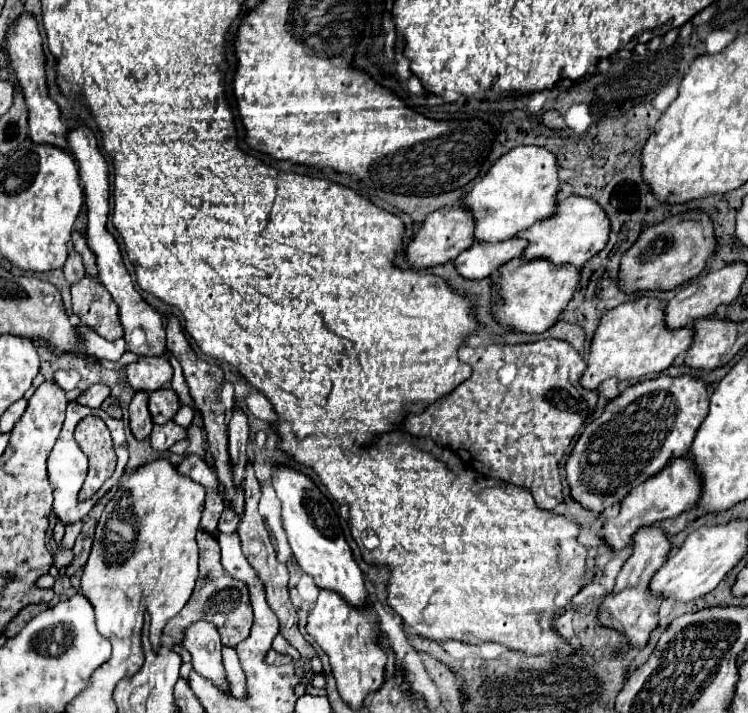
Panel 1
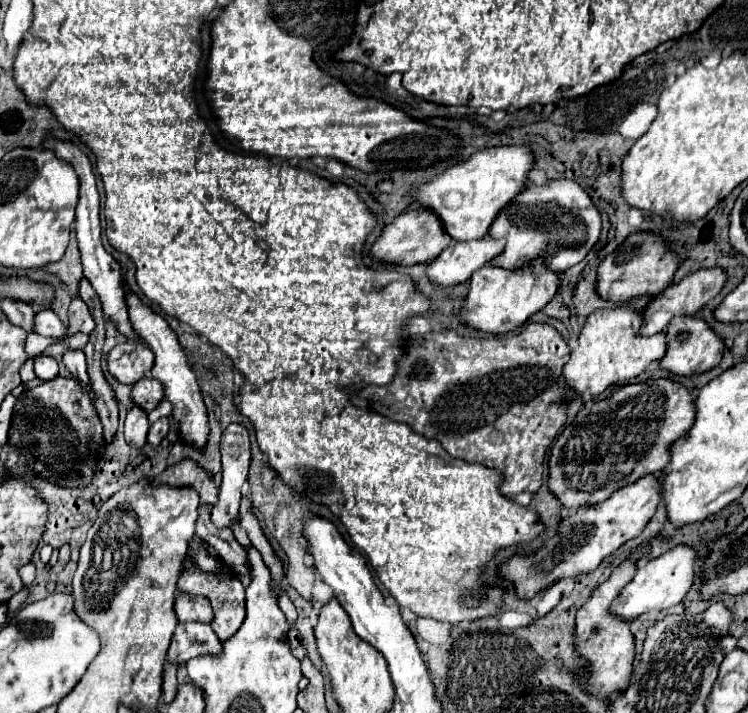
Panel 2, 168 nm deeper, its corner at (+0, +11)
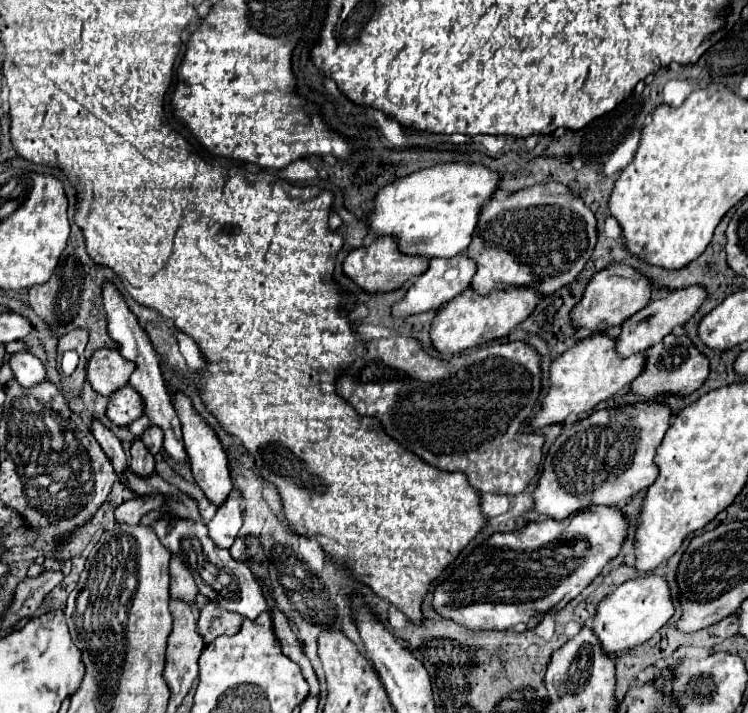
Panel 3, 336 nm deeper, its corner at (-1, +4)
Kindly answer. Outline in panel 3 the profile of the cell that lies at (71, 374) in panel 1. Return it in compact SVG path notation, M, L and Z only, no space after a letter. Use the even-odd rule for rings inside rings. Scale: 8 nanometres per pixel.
M29 351L13 353L9 359L9 367L11 367L17 383L23 387L33 387L35 383L41 383L45 379L43 363Z

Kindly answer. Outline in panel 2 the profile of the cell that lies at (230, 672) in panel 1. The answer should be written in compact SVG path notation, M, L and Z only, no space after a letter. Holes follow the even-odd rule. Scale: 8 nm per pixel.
M178 624L168 650L168 662L188 662L196 656L222 656L222 642L206 624Z

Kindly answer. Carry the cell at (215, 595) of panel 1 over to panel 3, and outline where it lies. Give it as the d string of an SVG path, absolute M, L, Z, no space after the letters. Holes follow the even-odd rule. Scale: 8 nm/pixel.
M207 601L207 605L201 609L201 615L199 615L199 633L203 635L205 643L209 643L219 635L239 633L241 623L243 623L241 615L229 613L223 607L219 607L219 603Z

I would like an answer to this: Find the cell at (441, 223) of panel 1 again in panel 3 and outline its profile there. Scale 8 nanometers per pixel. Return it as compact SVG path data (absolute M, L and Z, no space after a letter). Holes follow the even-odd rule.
M379 237L369 247L359 247L347 255L343 261L343 273L353 279L363 291L367 293L389 293L403 287L403 283L411 277L421 275L427 269L427 259L417 255L403 255L397 251L397 245L393 239Z

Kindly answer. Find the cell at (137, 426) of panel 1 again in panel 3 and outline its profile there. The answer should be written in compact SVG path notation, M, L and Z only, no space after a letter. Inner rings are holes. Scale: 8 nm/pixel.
M135 439L133 445L131 445L131 465L129 465L129 469L137 477L149 477L149 475L155 473L155 459L139 439Z

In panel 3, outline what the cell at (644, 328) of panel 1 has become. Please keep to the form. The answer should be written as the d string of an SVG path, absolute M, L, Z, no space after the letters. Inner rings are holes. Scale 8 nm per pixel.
M589 335L571 349L567 349L561 357L557 357L549 367L549 391L541 401L541 411L531 419L533 429L543 429L553 423L563 423L567 415L585 413L597 407L601 401L609 399L625 385L629 385L639 371L643 371L643 355L635 357L619 357L615 353L615 339L607 335Z

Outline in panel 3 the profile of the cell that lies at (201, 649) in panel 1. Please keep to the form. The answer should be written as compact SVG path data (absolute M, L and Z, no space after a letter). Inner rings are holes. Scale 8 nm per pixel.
M177 555L171 557L169 577L171 577L171 585L169 585L171 587L171 597L187 601L189 605L193 605L195 597L197 597L197 585L193 581L191 571L187 571L187 565Z

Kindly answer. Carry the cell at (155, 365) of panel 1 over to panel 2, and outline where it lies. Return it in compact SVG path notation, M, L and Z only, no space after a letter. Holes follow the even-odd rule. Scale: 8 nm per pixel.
M128 340L108 354L108 370L122 384L136 384L142 380L154 364L154 352L140 340Z

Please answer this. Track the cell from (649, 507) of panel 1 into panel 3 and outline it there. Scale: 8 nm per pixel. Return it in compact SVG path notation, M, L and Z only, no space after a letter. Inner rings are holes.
M597 505L597 507L585 507L585 509L581 509L581 511L575 511L575 513L571 513L565 521L553 521L553 519L529 521L529 523L527 523L523 529L519 529L519 531L493 533L487 541L479 543L471 553L467 553L465 559L461 559L461 563L457 563L455 567L449 569L449 575L435 587L431 605L433 605L433 609L435 609L441 617L451 619L451 621L455 621L455 623L459 623L461 627L471 629L471 631L489 631L489 629L503 631L503 629L511 629L511 627L513 627L513 629L523 629L523 625L527 625L527 621L529 621L531 617L543 617L543 615L549 613L549 611L559 611L559 609L563 609L573 597L577 597L577 595L599 575L599 571L603 569L603 565L609 563L613 557L617 557L617 553L619 553L619 549L621 549L621 545L623 545L623 539L627 537L627 529L629 529L629 523L625 521L625 517L623 517L623 513L621 513L619 509L611 509L611 507L601 507L601 505Z

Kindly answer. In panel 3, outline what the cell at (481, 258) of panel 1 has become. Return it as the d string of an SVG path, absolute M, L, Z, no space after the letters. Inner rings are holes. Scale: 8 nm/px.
M455 255L449 259L431 259L429 269L423 275L419 275L413 281L413 285L409 287L409 291L405 293L405 297L391 307L391 317L407 317L407 315L415 315L415 313L439 309L441 305L449 303L453 297L461 295L471 285L475 269L477 269L477 265L465 255Z

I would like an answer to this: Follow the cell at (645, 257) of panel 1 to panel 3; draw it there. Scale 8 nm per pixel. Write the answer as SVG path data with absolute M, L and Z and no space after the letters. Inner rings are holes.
M611 265L593 275L589 285L583 291L581 301L571 309L569 319L571 327L575 329L589 329L589 331L607 331L609 327L621 325L625 319L641 311L651 297L651 283L643 279L637 271L627 265Z

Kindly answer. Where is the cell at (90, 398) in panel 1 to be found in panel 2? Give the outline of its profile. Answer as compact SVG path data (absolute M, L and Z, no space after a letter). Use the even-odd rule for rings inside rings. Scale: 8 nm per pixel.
M56 376L42 386L28 388L18 396L12 414L10 442L14 446L38 446L38 462L34 464L44 480L62 486L86 486L96 472L96 460L88 448L88 434L102 438L100 418L90 402L88 390L78 380Z

